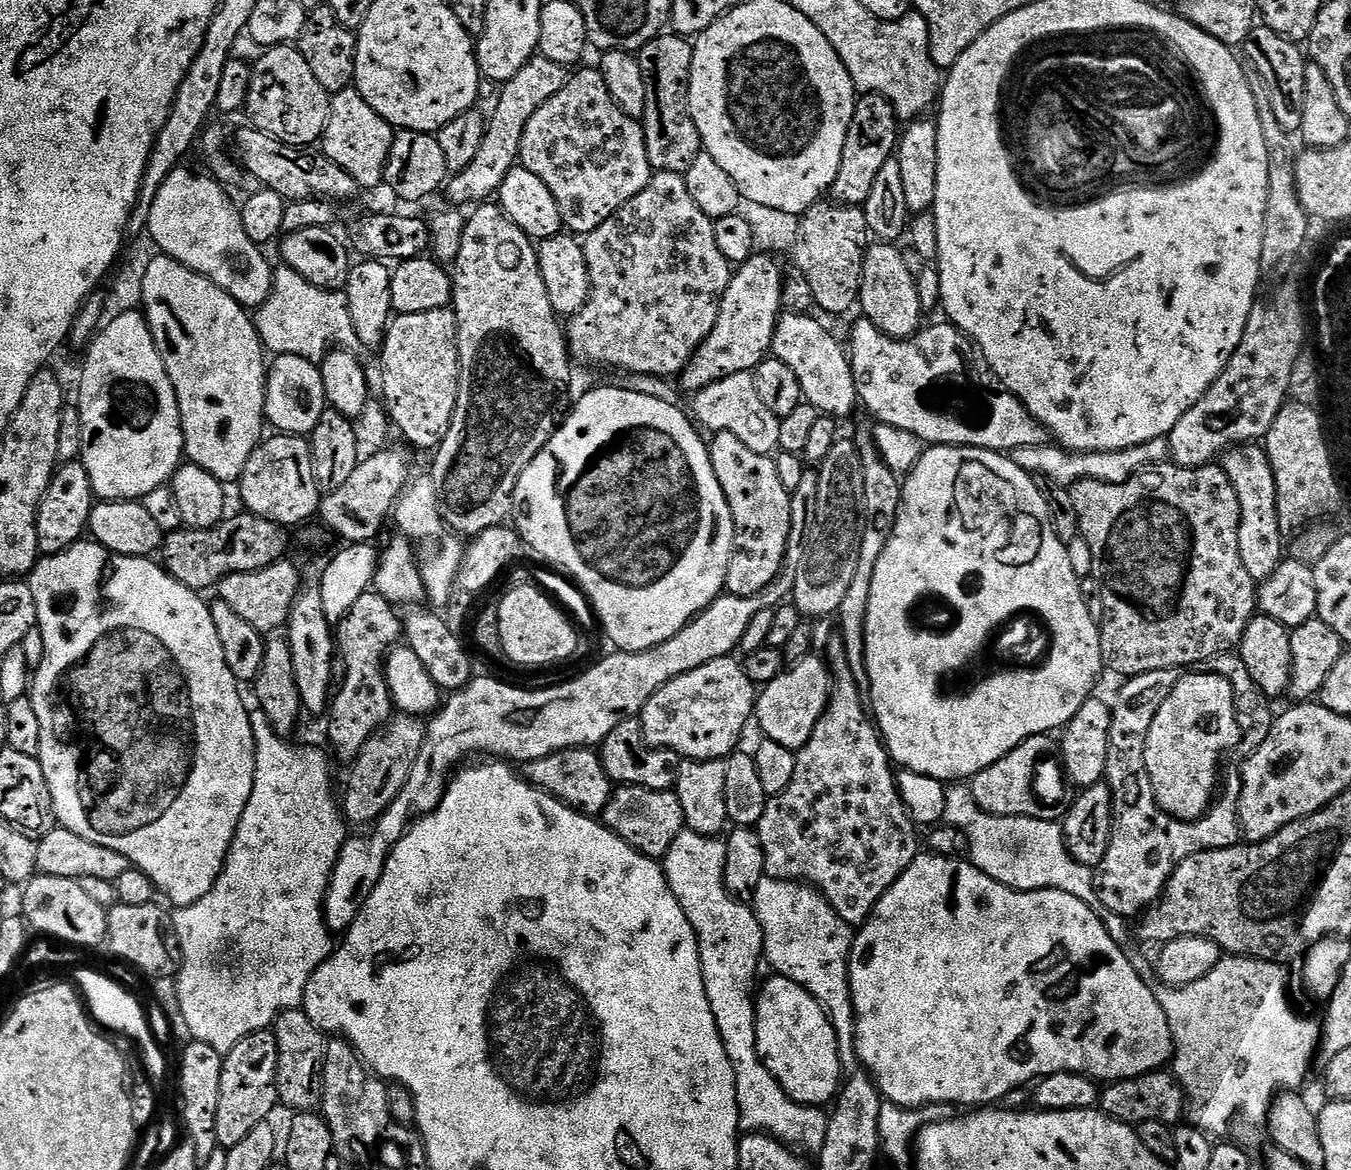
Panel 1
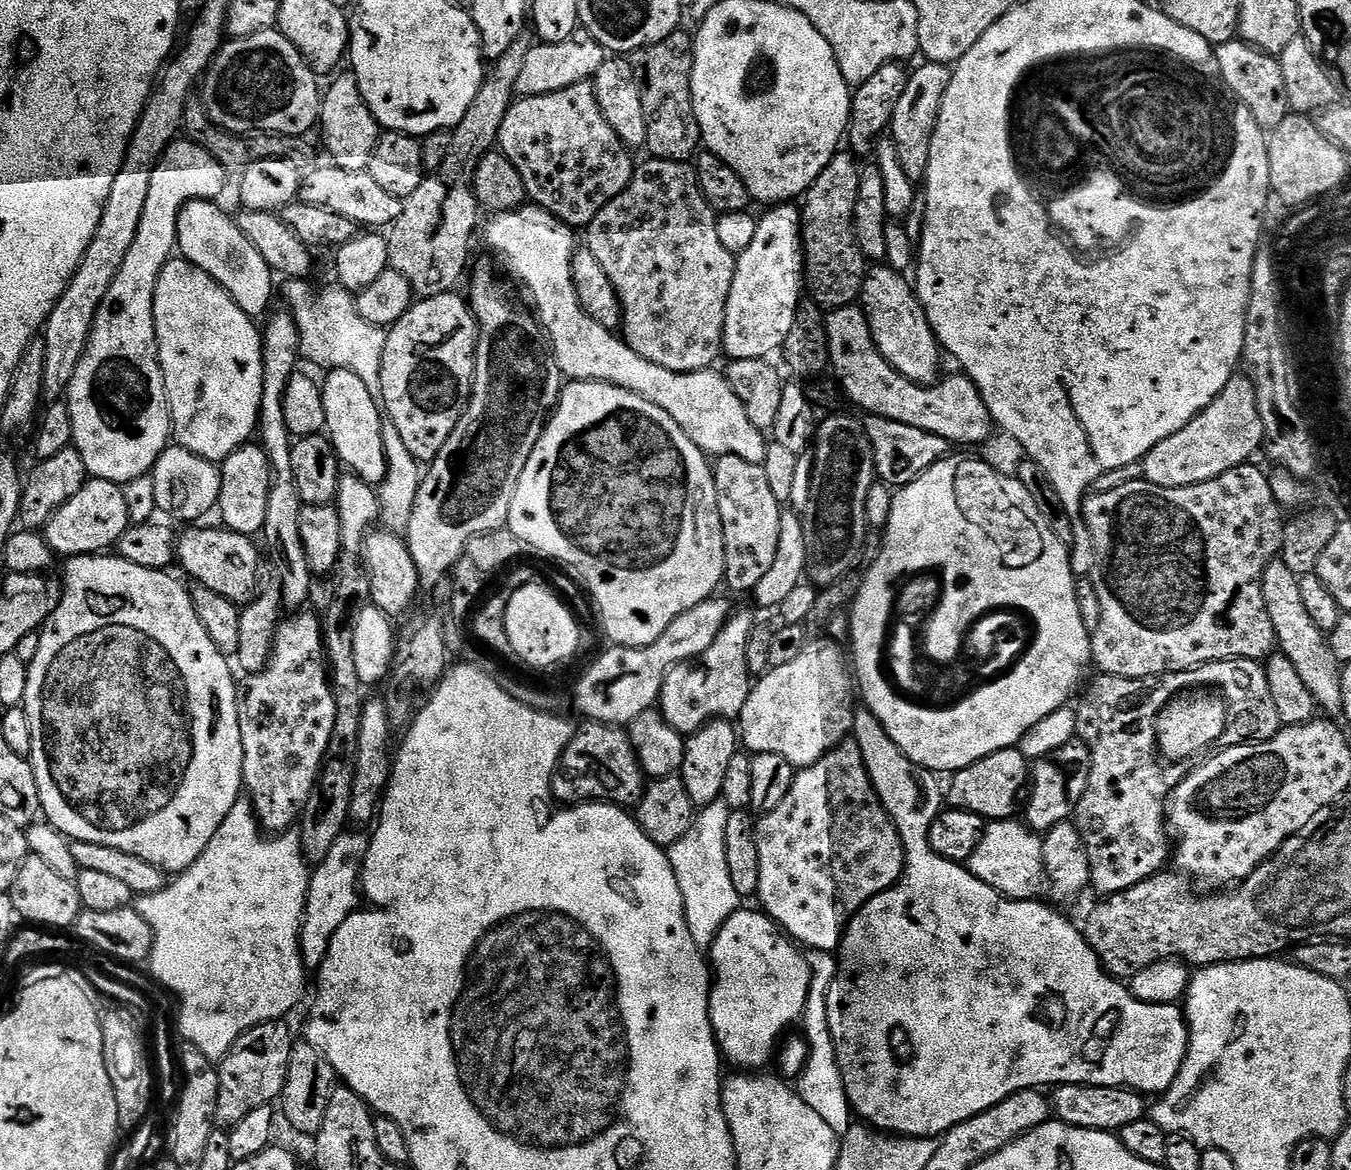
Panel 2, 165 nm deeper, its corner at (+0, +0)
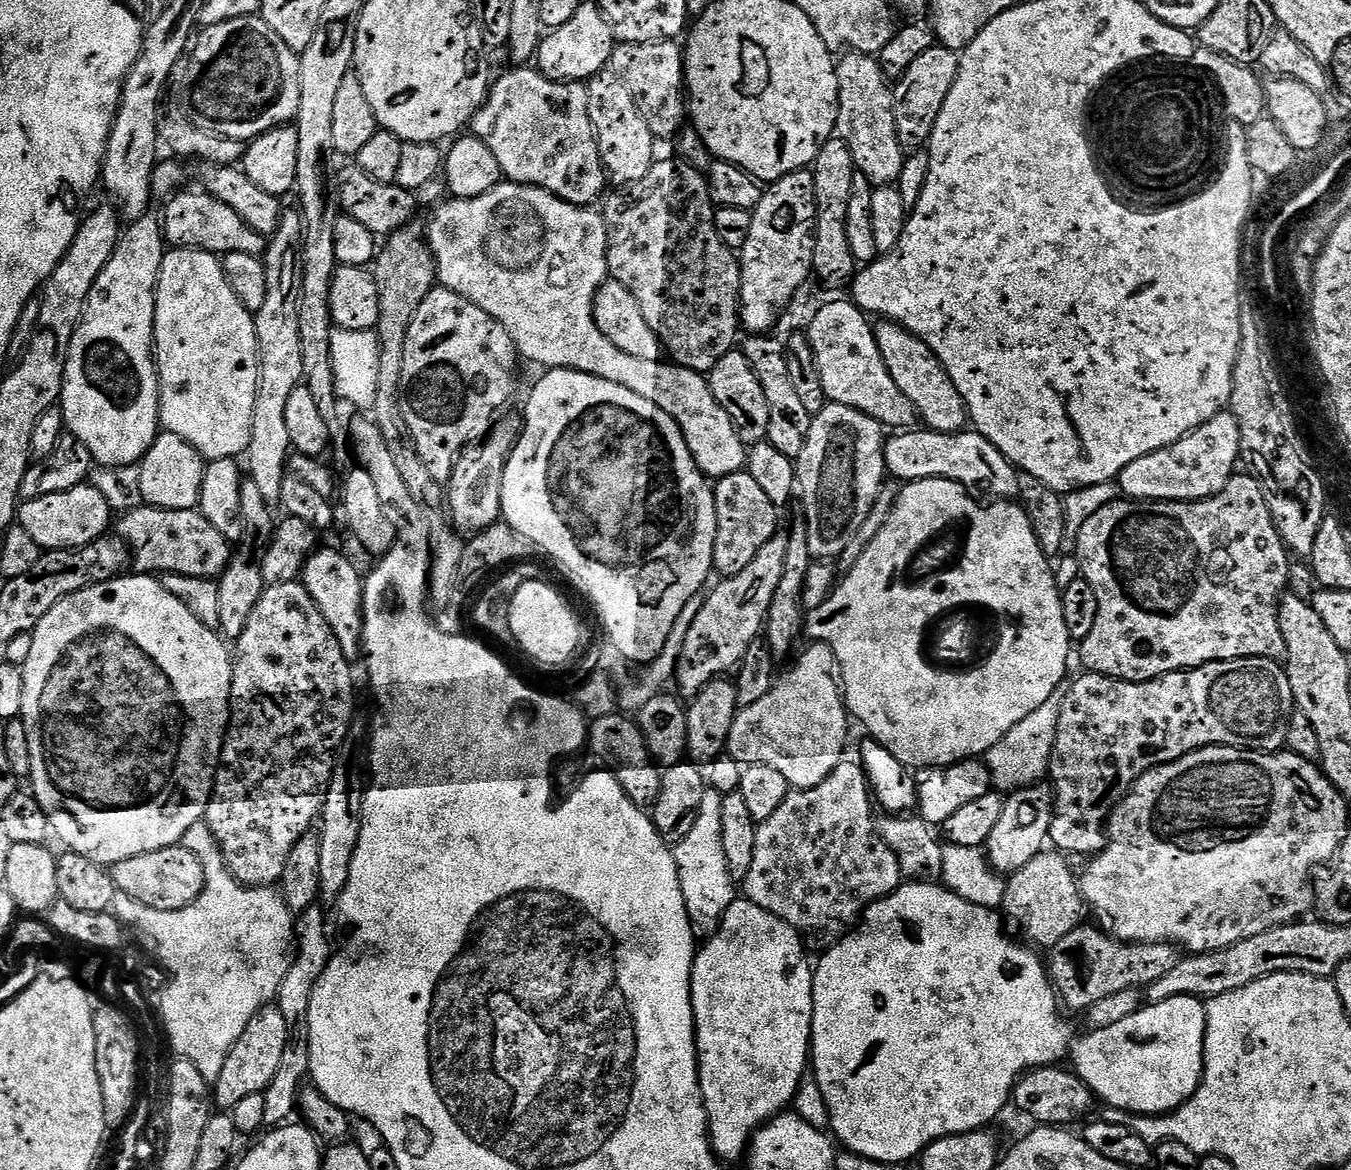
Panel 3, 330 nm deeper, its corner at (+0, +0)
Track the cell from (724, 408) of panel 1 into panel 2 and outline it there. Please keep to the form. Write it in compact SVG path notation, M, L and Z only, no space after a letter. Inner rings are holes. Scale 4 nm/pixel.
M535 206L516 208L512 212L498 212L489 220L492 221L482 228L484 244L504 263L505 270L524 287L523 299L527 301L536 319L539 320L561 373L569 381L596 380L600 384L613 384L630 390L646 398L646 402L654 402L654 406L666 410L666 414L670 414L670 418L678 422L678 426L687 434L690 442L694 442L694 446L701 448L709 457L737 456L746 458L746 462L763 464L769 441L765 433L757 430L754 422L750 422L746 406L742 406L738 394L734 394L727 375L720 373L719 376L716 370L675 372L666 370L662 366L654 366L654 362L646 362L646 358L634 354L634 350L630 350L630 346L613 329L598 326L598 322L594 322L594 318L590 318L586 310L582 310L572 281L572 263L578 247L577 233L573 229L562 223L554 214L547 212L545 208Z

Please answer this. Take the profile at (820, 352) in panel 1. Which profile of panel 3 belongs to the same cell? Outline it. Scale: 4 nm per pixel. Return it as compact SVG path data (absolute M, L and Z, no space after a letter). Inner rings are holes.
M904 430L889 435L884 442L884 466L887 475L896 482L950 480L969 490L980 488L992 498L1014 498L1020 493L1016 466L989 439L975 430L957 433Z

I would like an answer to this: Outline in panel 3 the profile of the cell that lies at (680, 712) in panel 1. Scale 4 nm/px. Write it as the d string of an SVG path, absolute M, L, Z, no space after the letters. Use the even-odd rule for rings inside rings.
M778 534L770 538L770 542L758 550L758 558L754 558L742 574L721 579L720 585L705 595L698 618L694 618L694 622L690 622L690 630L686 630L684 645L676 663L674 688L681 697L697 696L710 682L727 677L739 668L746 650L750 650L765 627L774 590L778 590L778 582L782 578L787 545L787 535Z

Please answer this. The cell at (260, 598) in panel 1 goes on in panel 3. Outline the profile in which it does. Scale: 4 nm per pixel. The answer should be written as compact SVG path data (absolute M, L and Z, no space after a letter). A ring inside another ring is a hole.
M141 506L123 513L115 521L114 532L126 545L131 571L136 574L186 574L190 578L216 580L228 569L234 551L230 541L218 534L196 508L170 510Z

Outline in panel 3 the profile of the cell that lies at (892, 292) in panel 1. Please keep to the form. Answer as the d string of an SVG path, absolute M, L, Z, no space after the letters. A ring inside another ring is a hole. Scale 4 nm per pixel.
M881 319L874 328L878 350L882 354L882 362L886 362L886 370L890 370L890 378L910 398L915 406L923 427L929 432L951 432L965 431L969 423L968 407L962 402L962 394L950 382L950 374L938 362L934 350L926 346L912 332L907 332L901 324L893 324L891 320Z

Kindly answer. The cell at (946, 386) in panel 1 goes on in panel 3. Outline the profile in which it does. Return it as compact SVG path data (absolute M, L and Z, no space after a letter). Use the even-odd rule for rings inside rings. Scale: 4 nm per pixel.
M851 299L832 300L812 316L806 335L814 350L818 374L822 374L822 390L833 404L850 406L874 418L888 430L912 430L917 427L918 413L915 406L898 390L882 354L869 317Z

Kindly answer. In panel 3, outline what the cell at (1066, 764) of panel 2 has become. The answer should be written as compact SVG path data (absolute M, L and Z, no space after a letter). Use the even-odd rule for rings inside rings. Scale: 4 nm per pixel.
M1047 783L1036 784L1033 788L1020 788L1004 801L1002 819L990 833L986 845L986 855L992 867L1001 874L1011 874L1022 870L1030 858L1045 851L1050 840L1050 826L1054 811L1054 792Z

